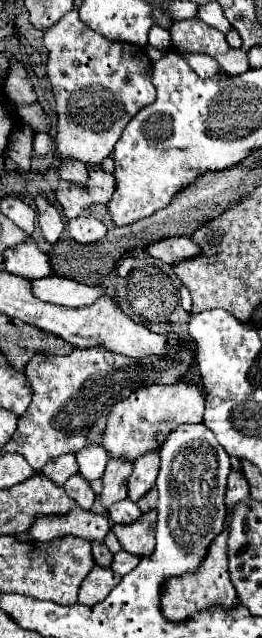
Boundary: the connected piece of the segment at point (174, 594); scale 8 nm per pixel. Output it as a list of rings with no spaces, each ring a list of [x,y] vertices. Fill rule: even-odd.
[[[226,519],[224,531],[212,541],[212,547],[208,547],[208,555],[204,557],[204,563],[200,563],[200,571],[180,575],[176,579],[168,579],[168,583],[162,587],[160,607],[162,607],[162,615],[168,621],[184,621],[184,619],[190,619],[194,613],[200,613],[212,607],[232,609],[238,605],[238,595],[228,575],[228,531],[230,527]]]

